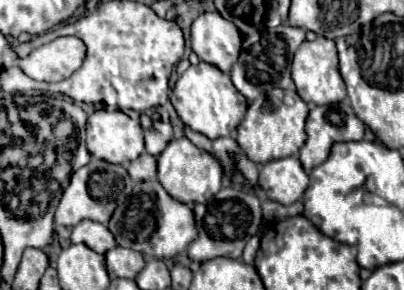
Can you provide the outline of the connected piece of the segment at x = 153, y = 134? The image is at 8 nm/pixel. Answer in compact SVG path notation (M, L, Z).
M154 121L154 125L148 131L144 131L144 141L146 141L146 151L158 157L166 149L166 145L172 141L172 125Z

